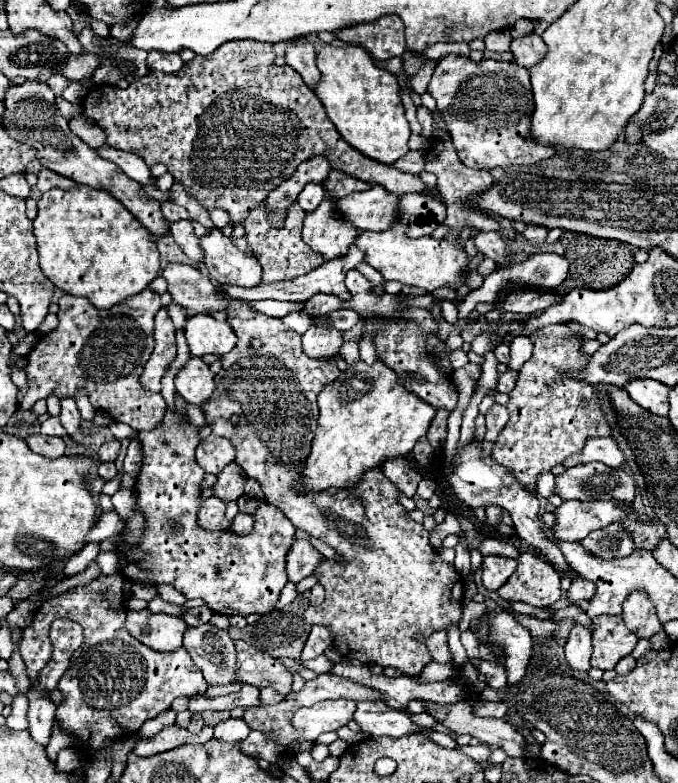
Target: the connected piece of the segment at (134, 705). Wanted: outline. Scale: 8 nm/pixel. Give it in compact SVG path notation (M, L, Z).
M119 573L99 575L93 583L75 587L43 603L35 613L33 623L23 629L19 647L27 673L33 679L51 657L51 621L68 618L83 627L85 641L77 651L77 661L75 665L69 665L59 681L63 703L57 707L57 719L63 723L63 729L73 731L81 739L78 746L85 751L97 751L107 739L127 737L139 731L147 719L169 709L177 697L191 697L207 691L203 673L195 667L183 647L173 653L157 653L129 635L123 625L127 611L121 585L123 577Z

